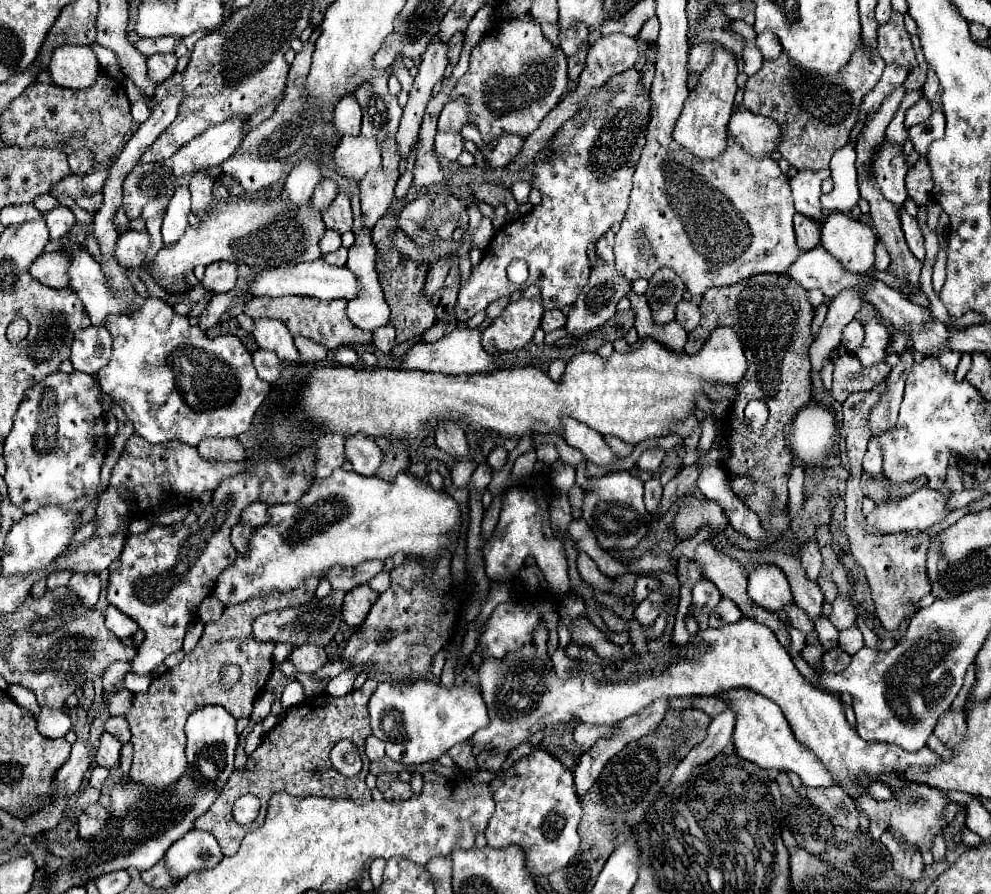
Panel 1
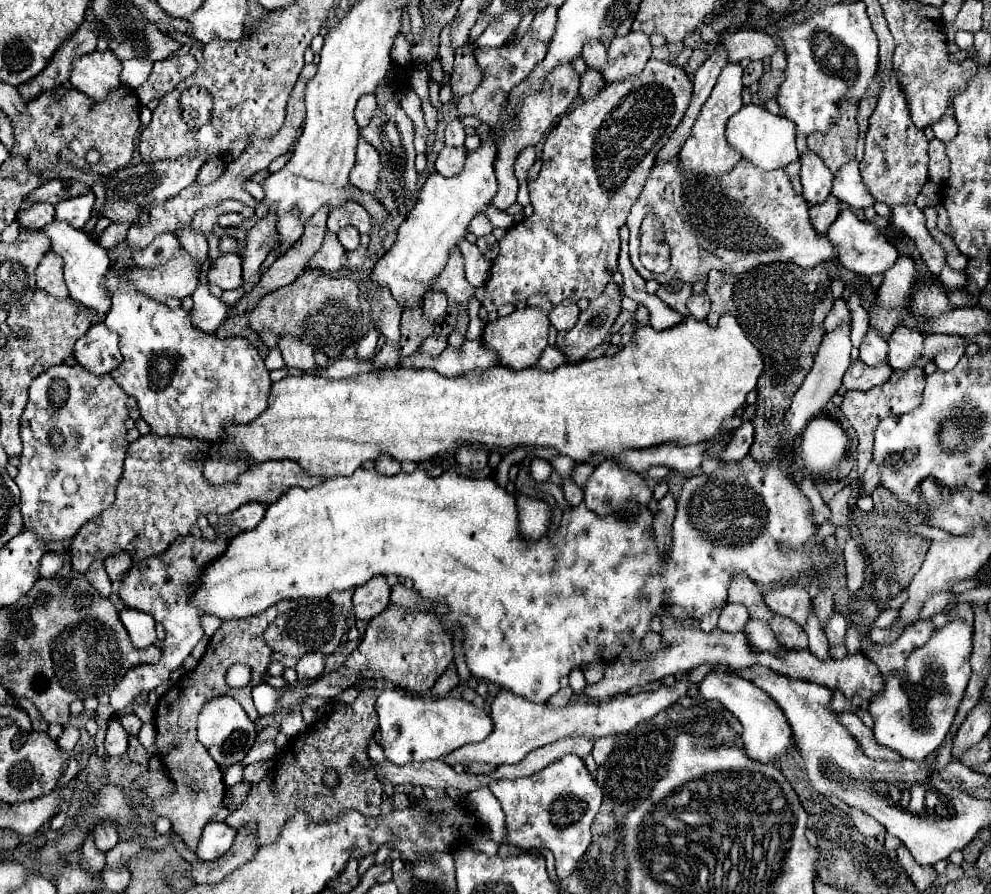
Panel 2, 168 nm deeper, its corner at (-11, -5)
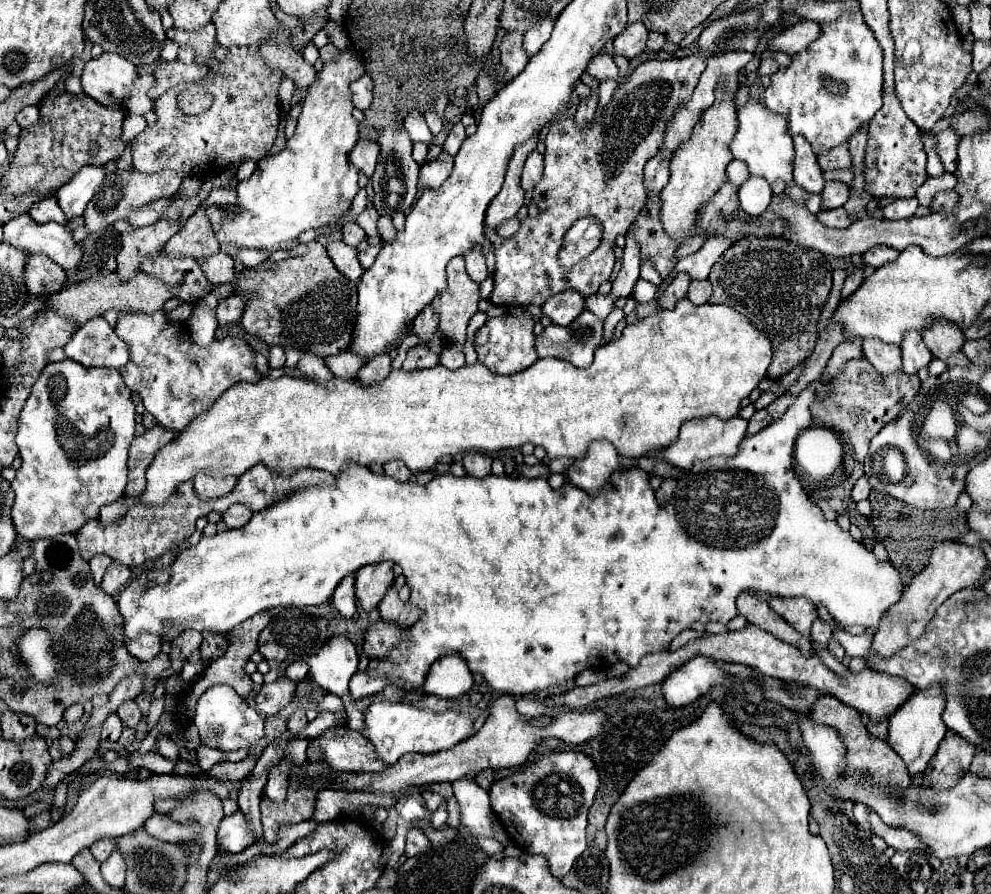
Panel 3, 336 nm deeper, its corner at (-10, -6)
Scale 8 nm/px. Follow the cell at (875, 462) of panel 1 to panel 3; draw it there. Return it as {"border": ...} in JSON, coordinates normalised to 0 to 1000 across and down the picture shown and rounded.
{"border":[[[868,534],[868,536],[862,540],[862,545],[860,545],[860,558],[862,558],[862,560],[876,558],[878,549],[880,549],[880,545],[878,545],[876,536],[874,536],[874,534]]]}

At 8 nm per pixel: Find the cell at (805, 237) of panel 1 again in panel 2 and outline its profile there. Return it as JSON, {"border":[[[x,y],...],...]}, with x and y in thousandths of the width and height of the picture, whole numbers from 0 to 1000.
{"border":[[[837,219],[832,224],[832,228],[824,228],[824,230],[818,230],[816,233],[818,251],[820,251],[822,260],[828,262],[828,264],[832,264],[832,260],[837,257],[839,248],[843,246],[845,239],[847,239],[847,226],[841,219]]]}

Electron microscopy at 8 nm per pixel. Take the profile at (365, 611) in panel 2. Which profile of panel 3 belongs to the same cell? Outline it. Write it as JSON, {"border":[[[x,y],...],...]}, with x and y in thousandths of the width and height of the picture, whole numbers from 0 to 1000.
{"border":[[[396,628],[390,630],[377,630],[367,632],[359,639],[359,670],[369,683],[375,683],[381,679],[385,668],[392,661],[392,654],[398,650],[396,641]]]}

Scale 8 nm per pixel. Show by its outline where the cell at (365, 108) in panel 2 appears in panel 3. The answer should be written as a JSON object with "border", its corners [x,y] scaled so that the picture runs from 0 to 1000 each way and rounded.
{"border":[[[367,82],[363,88],[353,93],[353,102],[355,102],[357,120],[369,124],[369,120],[375,115],[375,88]]]}

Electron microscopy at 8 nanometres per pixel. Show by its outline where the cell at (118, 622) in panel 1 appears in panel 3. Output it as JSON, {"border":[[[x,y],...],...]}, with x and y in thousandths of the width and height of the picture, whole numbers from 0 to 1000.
{"border":[[[143,708],[143,713],[137,713],[135,717],[127,717],[127,726],[131,733],[135,733],[141,739],[151,739],[161,730],[163,715],[155,713],[151,708]]]}

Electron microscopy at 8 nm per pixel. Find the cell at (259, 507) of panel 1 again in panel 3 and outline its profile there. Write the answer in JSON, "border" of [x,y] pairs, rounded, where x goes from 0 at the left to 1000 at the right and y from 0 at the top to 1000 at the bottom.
{"border":[[[232,565],[226,574],[224,574],[224,583],[230,592],[240,592],[246,589],[254,578],[254,572],[248,569],[246,565]]]}

